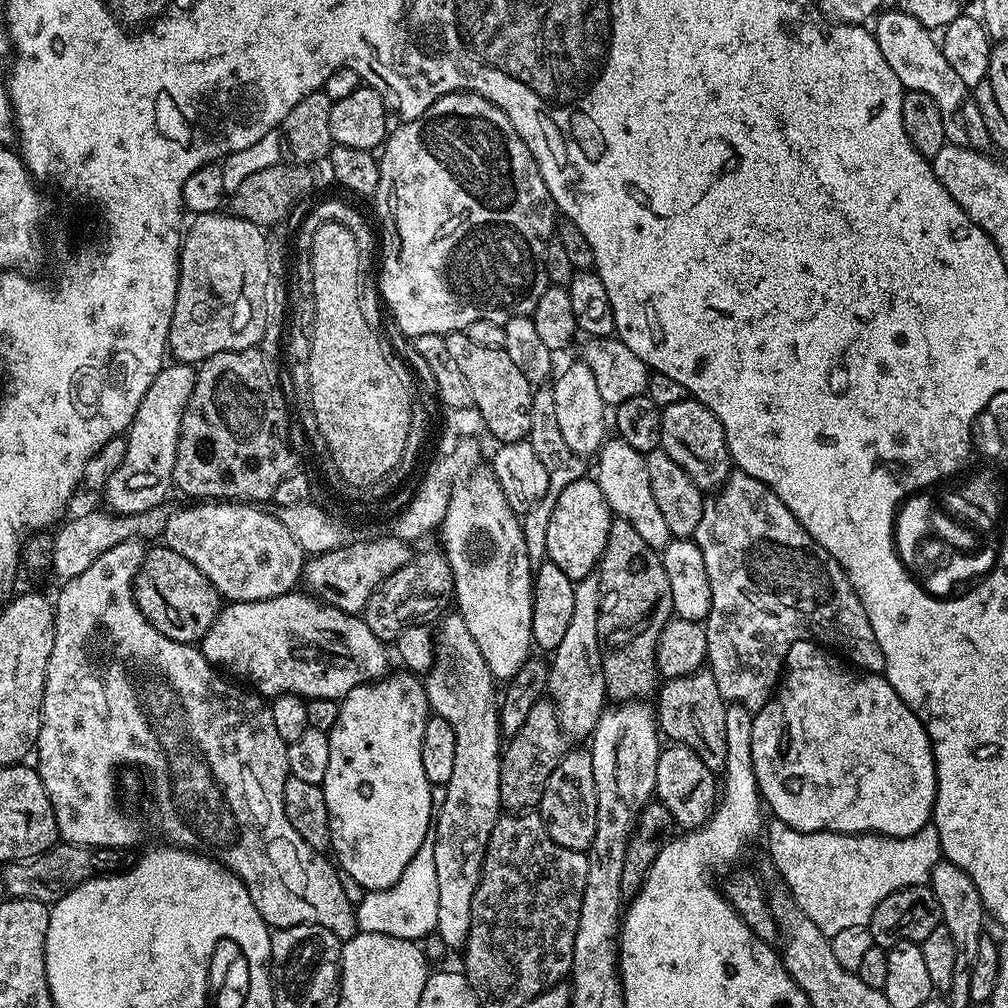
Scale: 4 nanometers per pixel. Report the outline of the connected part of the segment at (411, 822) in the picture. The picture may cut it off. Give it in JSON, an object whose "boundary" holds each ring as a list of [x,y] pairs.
{"boundary":[[[407,670],[399,671],[396,673],[393,671],[371,684],[360,684],[354,690],[346,693],[340,700],[338,722],[334,722],[331,732],[328,733],[330,762],[326,765],[326,778],[322,787],[326,798],[326,810],[330,818],[330,838],[332,839],[330,848],[333,853],[336,851],[334,860],[342,872],[354,878],[354,882],[369,892],[394,886],[394,882],[398,882],[398,878],[402,878],[402,870],[406,870],[410,858],[414,858],[414,854],[418,854],[418,846],[422,846],[422,842],[429,839],[430,829],[434,824],[434,805],[432,803],[434,785],[428,781],[426,769],[422,767],[422,730],[426,730],[426,722],[430,715],[428,699],[424,693],[423,683],[413,673]]]}

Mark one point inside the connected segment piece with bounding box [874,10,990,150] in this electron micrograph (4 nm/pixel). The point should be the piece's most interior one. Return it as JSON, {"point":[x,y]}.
{"point":[911,50]}

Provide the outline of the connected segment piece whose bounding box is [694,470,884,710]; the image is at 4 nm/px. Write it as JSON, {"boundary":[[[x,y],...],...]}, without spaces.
{"boundary":[[[733,470],[726,478],[724,485],[718,490],[713,491],[705,499],[704,509],[702,510],[702,522],[698,522],[698,530],[694,539],[697,546],[702,550],[702,558],[708,560],[710,594],[712,595],[710,614],[704,624],[706,642],[708,643],[706,668],[707,671],[714,674],[714,682],[718,682],[720,693],[722,693],[728,704],[740,704],[749,710],[761,708],[770,699],[774,689],[777,687],[782,675],[784,659],[790,650],[790,646],[799,640],[817,641],[821,645],[835,650],[849,665],[855,666],[857,669],[877,674],[883,673],[884,659],[882,658],[882,646],[878,646],[878,638],[874,638],[874,629],[870,626],[870,618],[866,618],[866,610],[862,610],[862,602],[858,598],[854,586],[850,586],[842,566],[838,566],[835,558],[826,550],[822,550],[822,546],[818,546],[818,542],[814,542],[814,538],[810,538],[810,534],[801,526],[798,518],[794,518],[794,514],[790,514],[790,510],[786,510],[786,506],[782,501],[765,484],[758,482],[758,478],[750,478],[750,474]]]}

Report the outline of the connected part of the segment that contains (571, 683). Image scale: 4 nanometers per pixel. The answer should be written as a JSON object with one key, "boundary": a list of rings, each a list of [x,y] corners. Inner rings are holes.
{"boundary":[[[593,574],[575,581],[574,615],[570,618],[570,626],[558,642],[554,650],[556,657],[551,657],[548,673],[547,691],[550,699],[556,705],[560,716],[560,727],[569,737],[591,737],[592,731],[601,713],[606,707],[606,689],[604,686],[604,671],[600,657],[598,642],[598,614],[600,613],[600,578]]]}

